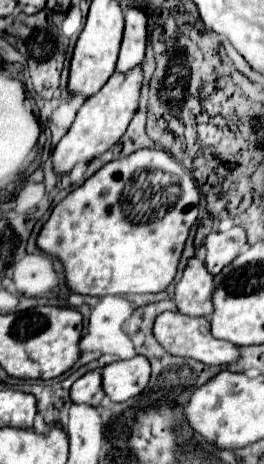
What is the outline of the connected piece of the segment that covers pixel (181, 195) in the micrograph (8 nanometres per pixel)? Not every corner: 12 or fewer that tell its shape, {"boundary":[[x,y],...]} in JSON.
{"boundary":[[141,148],[37,236],[71,292],[163,292],[201,192]]}

